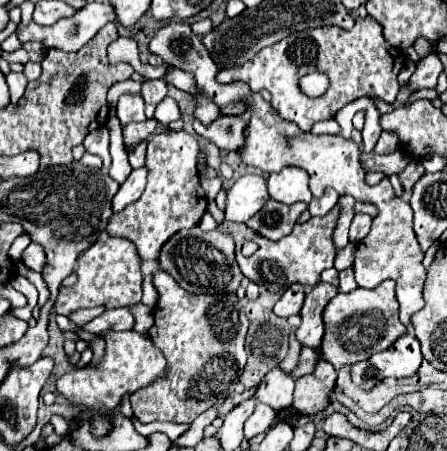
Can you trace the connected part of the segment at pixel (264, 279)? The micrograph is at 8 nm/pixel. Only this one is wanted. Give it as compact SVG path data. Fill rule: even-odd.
M335 207L329 215L325 217L311 217L307 223L297 223L293 231L279 239L263 239L263 235L255 235L245 223L227 223L227 219L217 227L231 235L235 239L235 259L239 263L241 273L255 281L257 285L265 285L269 291L285 291L293 283L303 283L303 285L315 285L319 283L319 275L323 269L333 267L335 259L335 247L333 247L333 229L335 221L339 215L339 207ZM253 241L257 245L257 251L251 255L243 255L243 243Z

